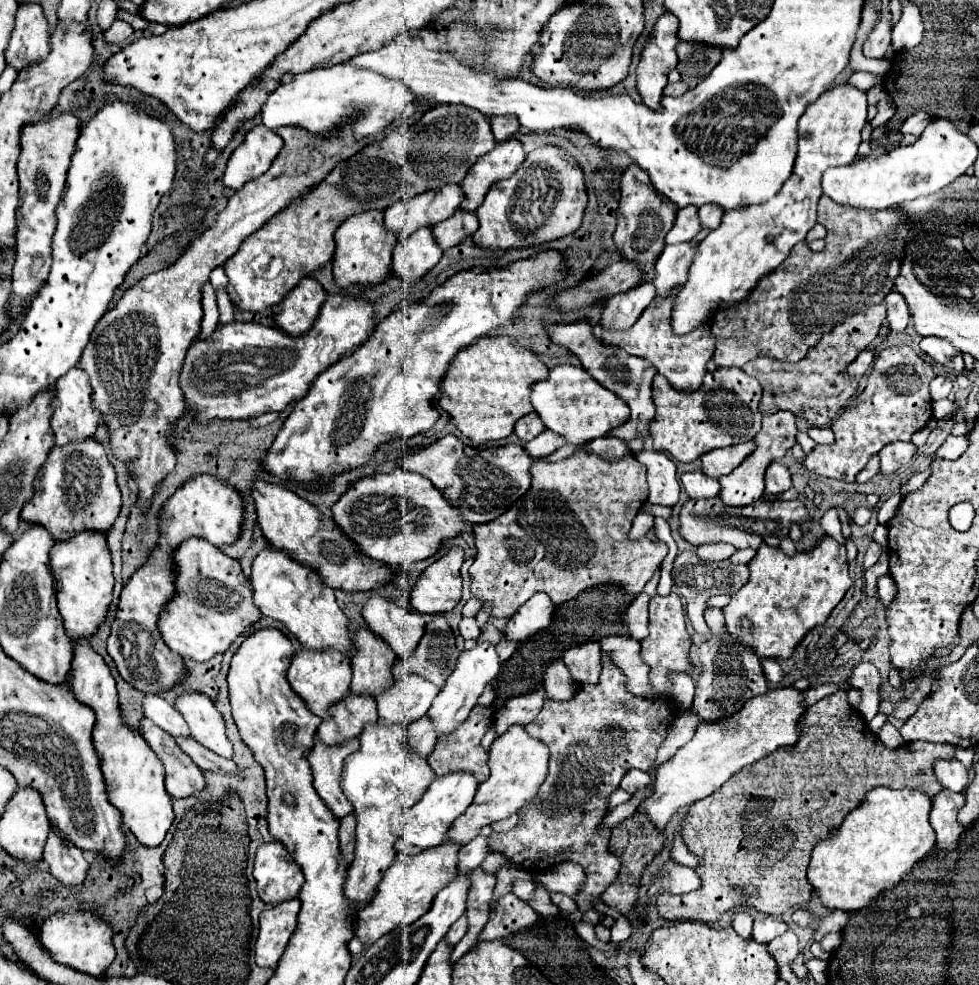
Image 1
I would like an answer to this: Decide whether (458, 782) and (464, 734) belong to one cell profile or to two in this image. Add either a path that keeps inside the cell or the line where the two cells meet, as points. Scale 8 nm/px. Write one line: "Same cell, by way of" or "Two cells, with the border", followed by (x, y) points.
Two cells, with the border (436, 777), (442, 777), (451, 773), (467, 772), (471, 775), (474, 775), (480, 784)

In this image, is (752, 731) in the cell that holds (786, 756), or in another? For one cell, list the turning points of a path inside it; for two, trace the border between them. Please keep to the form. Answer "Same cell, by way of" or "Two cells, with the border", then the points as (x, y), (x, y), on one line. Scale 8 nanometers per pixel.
Two cells, with the border (739, 771), (746, 766), (752, 765), (755, 761), (760, 761), (769, 753), (781, 747), (796, 744), (799, 734), (798, 722), (801, 718)

